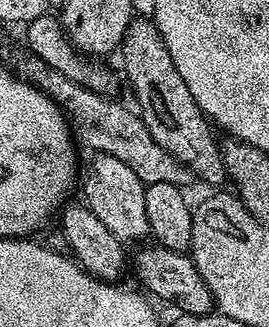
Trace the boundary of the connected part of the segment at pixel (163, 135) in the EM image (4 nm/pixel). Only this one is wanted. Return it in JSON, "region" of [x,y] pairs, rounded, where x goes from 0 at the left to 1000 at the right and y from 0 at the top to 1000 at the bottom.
{"region":[[[509,52],[491,61],[454,113],[446,168],[465,190],[480,266],[509,300],[506,336],[561,419],[576,419],[576,431],[591,431],[591,443],[606,443],[606,456],[621,456],[621,468],[662,486],[729,544],[736,535],[762,560],[833,563],[844,538],[814,425],[792,416],[796,379],[740,333],[725,297],[710,297],[695,248],[665,235],[665,211],[651,211],[651,183],[621,150],[621,125],[606,125],[565,55]]]}

